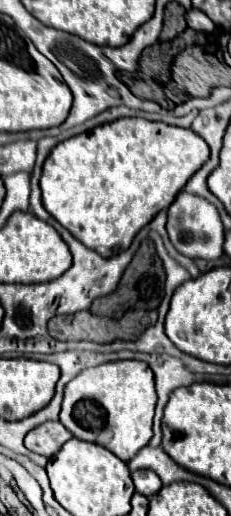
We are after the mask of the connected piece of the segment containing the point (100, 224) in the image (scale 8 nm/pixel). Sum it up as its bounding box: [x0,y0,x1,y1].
[40,118,208,256]

